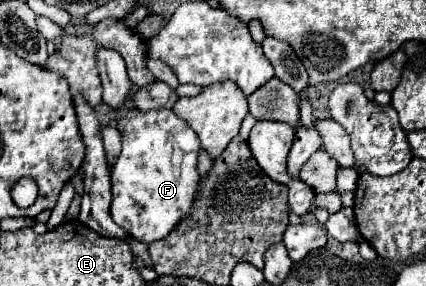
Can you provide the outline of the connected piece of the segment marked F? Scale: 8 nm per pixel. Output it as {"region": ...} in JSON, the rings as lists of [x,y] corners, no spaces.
{"region":[[[135,108],[119,112],[119,132],[123,150],[111,168],[111,216],[139,242],[163,240],[193,208],[199,184],[197,156],[201,150],[197,134],[171,110],[141,112]]]}

